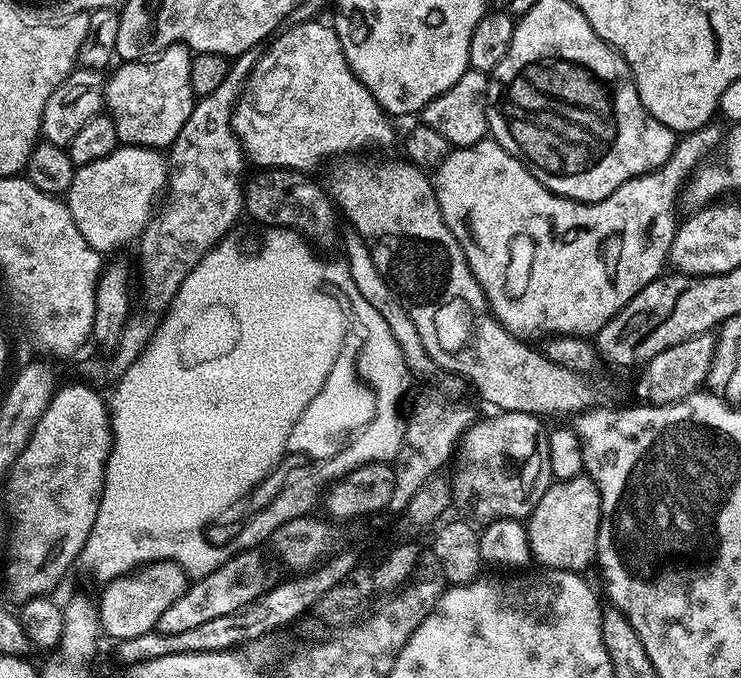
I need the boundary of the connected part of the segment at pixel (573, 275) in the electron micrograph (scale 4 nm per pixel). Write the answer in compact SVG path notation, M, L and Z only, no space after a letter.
M710 123L697 132L687 133L677 143L675 152L672 153L672 157L667 160L662 168L648 172L645 176L635 176L630 182L618 186L618 190L614 190L614 194L610 194L605 200L599 200L593 204L583 204L580 200L571 200L565 196L554 194L549 188L542 186L542 182L538 182L538 178L534 178L534 174L530 174L530 170L526 170L524 164L519 164L509 152L502 150L502 146L491 138L482 139L477 144L471 144L465 148L453 147L447 158L434 172L434 187L438 206L442 210L442 218L446 222L446 226L452 231L454 238L460 243L460 249L466 254L466 262L470 266L474 278L482 286L484 296L488 299L488 308L492 311L496 321L509 334L520 337L527 342L535 341L535 336L544 336L543 338L554 336L595 337L596 333L602 330L602 326L606 326L606 322L610 322L610 318L614 318L614 314L618 314L622 308L628 305L630 298L634 298L651 280L656 279L665 271L666 265L669 263L668 251L674 242L674 234L678 227L675 206L676 204L678 206L678 197L681 195L682 185L696 171L701 161L707 157L704 155L715 144L717 147L721 143L722 132L719 132L716 127L715 123Z

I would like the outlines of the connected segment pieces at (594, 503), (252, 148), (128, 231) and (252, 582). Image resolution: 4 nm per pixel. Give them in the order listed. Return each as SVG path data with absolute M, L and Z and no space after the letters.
M586 474L549 483L538 506L526 518L531 559L541 569L587 573L596 558L600 529L600 491Z
M313 18L296 22L293 28L285 27L263 49L265 52L259 53L232 110L232 131L240 139L245 157L251 163L253 160L257 169L293 168L308 172L326 156L358 148L370 140L388 140L392 136L393 121L380 107L374 94L370 94L370 90L366 90L364 83L353 74L335 27L328 25L327 28L318 21Z
M121 146L114 154L77 167L66 203L78 234L96 252L107 254L130 240L135 241L152 218L154 205L168 183L168 165L155 148Z
M260 550L237 551L217 572L193 579L182 596L163 611L155 631L162 634L179 634L194 630L194 626L199 626L202 622L223 618L226 614L234 614L234 610L253 604L269 587L268 564Z

